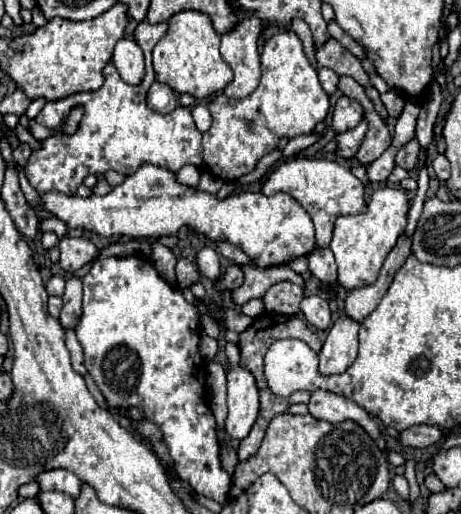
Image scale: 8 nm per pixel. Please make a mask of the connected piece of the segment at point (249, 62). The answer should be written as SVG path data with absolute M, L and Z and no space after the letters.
M245 18L241 24L221 36L221 56L233 70L233 82L223 88L229 98L245 98L259 84L259 50L257 36L261 32L259 18Z

